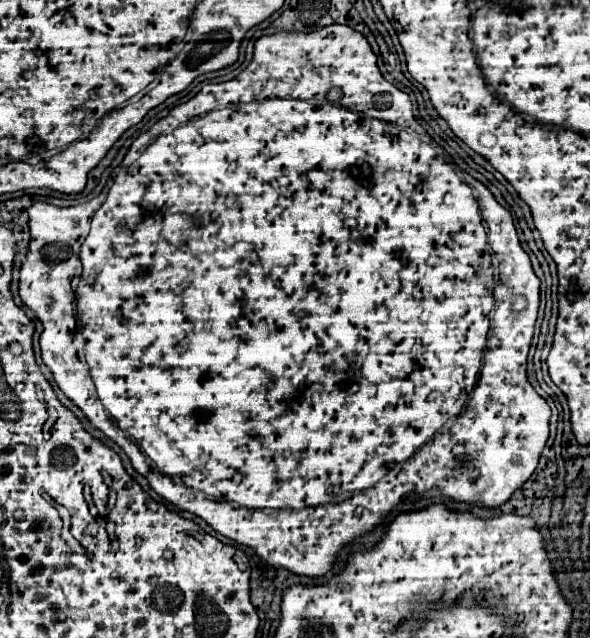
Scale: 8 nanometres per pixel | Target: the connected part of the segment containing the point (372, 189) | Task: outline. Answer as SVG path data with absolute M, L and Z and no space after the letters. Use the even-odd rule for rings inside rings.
M330 24L308 34L278 32L256 40L254 58L238 78L202 86L192 100L176 106L166 118L140 134L134 142L150 142L148 148L134 164L118 172L104 204L104 196L100 196L70 208L58 208L46 202L34 202L28 208L32 240L20 270L20 298L42 322L42 360L52 370L58 388L86 414L94 428L102 430L126 452L134 470L150 482L156 494L180 510L200 516L218 534L254 548L264 562L308 578L324 576L344 544L368 534L408 494L424 498L448 496L488 508L504 504L532 476L548 440L550 406L526 378L526 356L540 304L540 280L520 246L513 219L506 210L496 218L484 218L488 222L486 238L472 188L456 176L452 166L430 144L422 142L410 130L402 130L402 126L390 126L390 122L408 124L410 130L420 128L412 114L410 96L380 74L376 54L360 32L344 24ZM334 86L342 90L340 104L326 102L326 92ZM492 250L496 258L502 258L502 266L492 268ZM80 266L86 278L78 282L76 290L77 326L72 280Z

